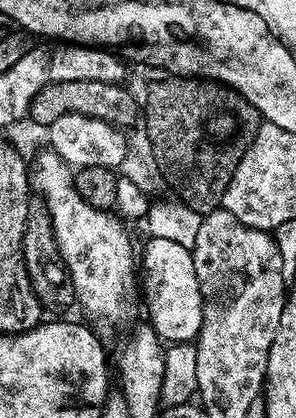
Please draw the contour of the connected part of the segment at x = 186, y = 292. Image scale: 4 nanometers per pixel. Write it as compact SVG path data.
M151 238L147 241L144 252L142 248L142 284L152 288L152 297L148 300L148 316L150 327L164 342L192 342L200 334L202 314L204 313L204 295L198 286L198 278L194 274L192 254L186 246L178 246L178 242L170 242L170 238Z

